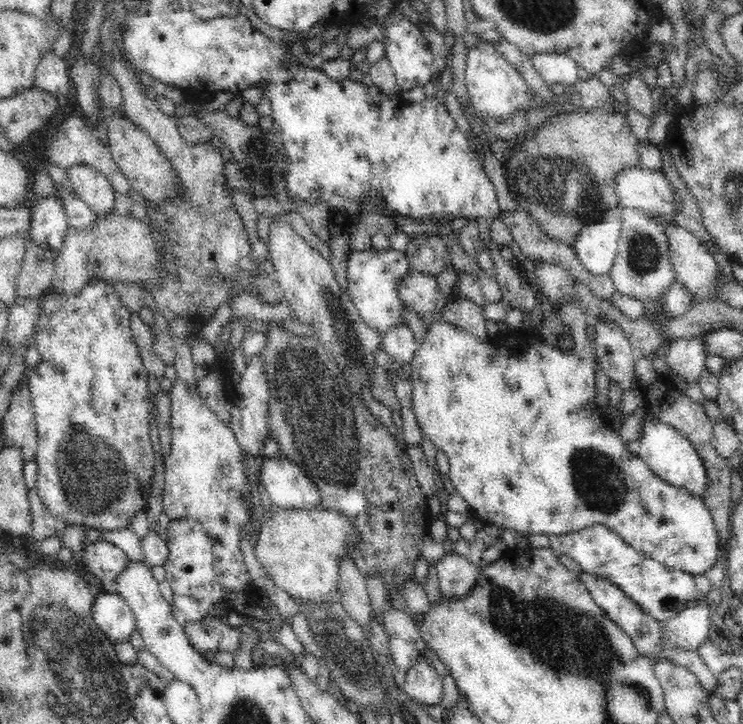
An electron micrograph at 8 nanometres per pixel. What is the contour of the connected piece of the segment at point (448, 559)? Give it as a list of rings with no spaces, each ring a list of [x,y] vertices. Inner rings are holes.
[[[447,552],[436,565],[442,596],[446,601],[461,599],[475,587],[481,571],[468,559]]]

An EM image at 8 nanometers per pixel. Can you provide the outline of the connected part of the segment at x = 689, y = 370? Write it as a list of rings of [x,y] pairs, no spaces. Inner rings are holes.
[[[704,336],[676,340],[669,344],[665,363],[672,372],[686,381],[698,379],[710,356],[707,342]]]

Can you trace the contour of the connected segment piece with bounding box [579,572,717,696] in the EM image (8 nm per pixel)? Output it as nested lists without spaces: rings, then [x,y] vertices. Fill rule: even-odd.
[[[580,573],[579,580],[586,585],[590,591],[594,602],[604,609],[604,612],[613,620],[624,632],[630,635],[638,652],[643,657],[648,657],[652,661],[658,659],[666,659],[678,666],[686,667],[690,672],[693,672],[700,681],[702,688],[710,696],[713,694],[714,686],[716,686],[717,676],[712,674],[708,665],[702,660],[702,657],[696,650],[686,650],[679,646],[669,644],[669,640],[665,638],[665,621],[658,620],[650,616],[640,605],[636,604],[626,593],[613,582],[606,578],[602,578],[595,574]]]

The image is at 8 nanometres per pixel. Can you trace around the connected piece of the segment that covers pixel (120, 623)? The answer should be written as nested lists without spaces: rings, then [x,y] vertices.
[[[115,591],[98,592],[93,604],[93,619],[114,643],[130,642],[137,620],[126,599]]]

